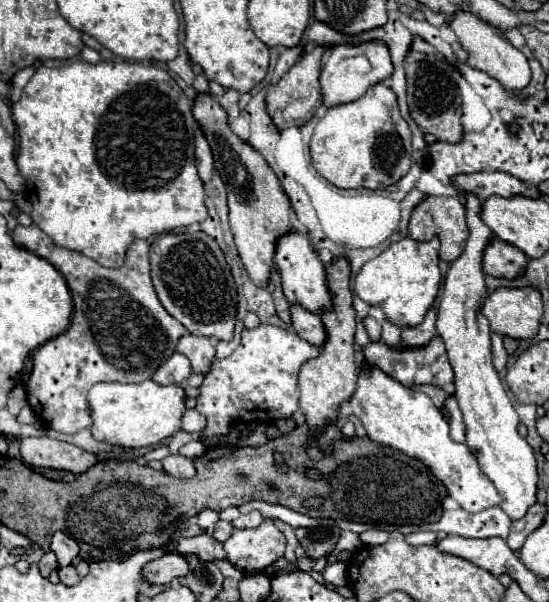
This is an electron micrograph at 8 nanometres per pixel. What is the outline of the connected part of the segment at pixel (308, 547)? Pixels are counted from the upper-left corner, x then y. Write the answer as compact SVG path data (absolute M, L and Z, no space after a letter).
M338 527L296 529L296 537L310 559L320 559L320 557L330 555L340 539L340 533L342 531Z

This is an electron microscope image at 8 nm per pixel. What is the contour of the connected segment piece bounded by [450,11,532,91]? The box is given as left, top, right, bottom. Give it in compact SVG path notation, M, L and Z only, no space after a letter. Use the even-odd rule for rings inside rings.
M458 11L458 13L454 15L454 19L450 21L450 27L452 27L452 31L458 35L460 45L468 51L468 55L470 55L470 57L468 57L468 65L470 65L470 67L488 73L490 77L494 77L496 81L500 81L500 85L502 85L506 91L524 89L524 87L530 83L532 71L530 71L528 59L524 57L522 51L518 51L516 47L512 47L512 43L506 41L492 25L480 21L480 19L474 17L472 13Z

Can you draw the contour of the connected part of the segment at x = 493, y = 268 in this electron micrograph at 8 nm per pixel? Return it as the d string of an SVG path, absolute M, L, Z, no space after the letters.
M498 237L490 239L490 243L484 249L484 257L482 257L484 273L494 275L494 277L506 277L506 279L518 277L524 271L526 263L528 259L518 247Z

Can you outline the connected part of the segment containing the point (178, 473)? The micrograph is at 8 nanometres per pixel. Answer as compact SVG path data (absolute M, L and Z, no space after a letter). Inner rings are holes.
M168 455L164 461L164 471L174 475L174 477L194 477L196 469L194 469L194 461L186 459L182 455Z

